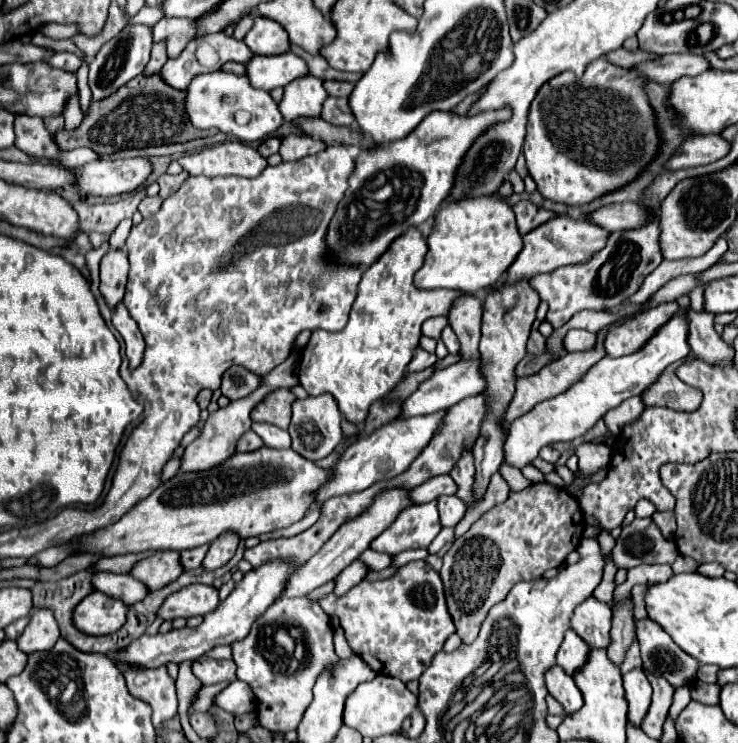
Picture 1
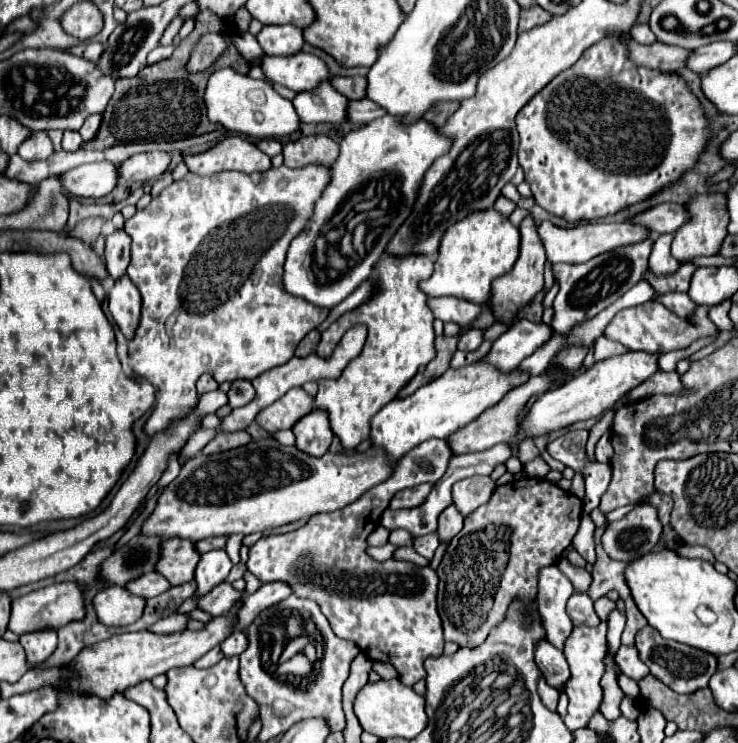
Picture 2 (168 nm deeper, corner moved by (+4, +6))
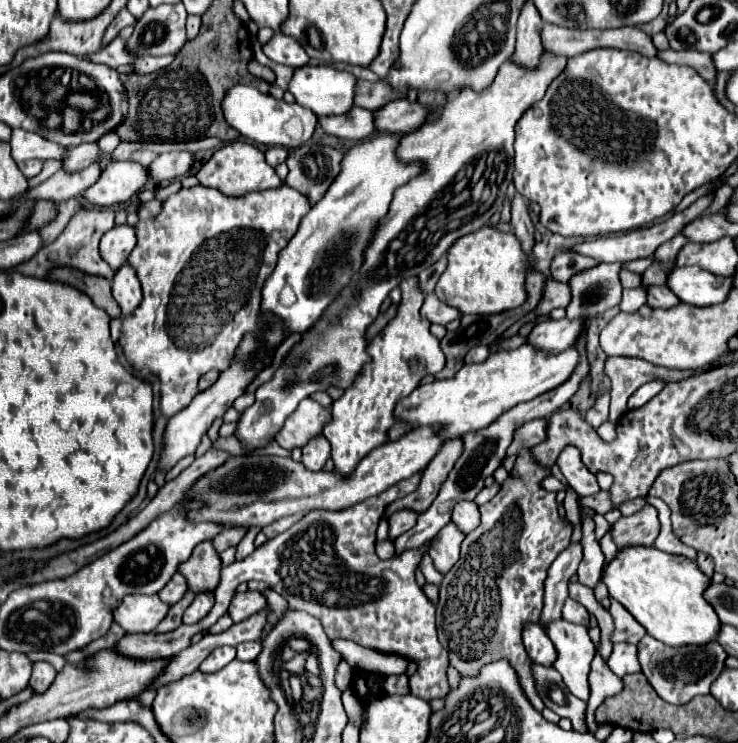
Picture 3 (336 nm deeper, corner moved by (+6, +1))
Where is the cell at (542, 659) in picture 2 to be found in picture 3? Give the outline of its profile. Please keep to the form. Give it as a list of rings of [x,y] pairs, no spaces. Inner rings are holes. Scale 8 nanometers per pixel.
[[[532,622],[526,624],[522,630],[522,640],[532,662],[540,662],[542,666],[552,666],[552,662],[556,660],[556,650],[548,634],[544,634],[544,630],[540,628],[540,624]]]

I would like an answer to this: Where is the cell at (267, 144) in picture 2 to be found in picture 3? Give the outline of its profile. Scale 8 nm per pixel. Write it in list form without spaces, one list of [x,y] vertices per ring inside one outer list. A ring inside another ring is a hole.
[[[270,148],[266,152],[266,162],[270,166],[278,166],[278,164],[282,164],[286,160],[286,156],[288,156],[288,150],[286,148]]]

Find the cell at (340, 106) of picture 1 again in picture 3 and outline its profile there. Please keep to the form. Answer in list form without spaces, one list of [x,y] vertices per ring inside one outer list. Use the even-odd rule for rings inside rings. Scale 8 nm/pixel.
[[[396,100],[386,104],[384,108],[376,110],[376,126],[378,132],[398,132],[398,134],[410,134],[418,130],[428,114],[432,114],[434,108],[422,106],[420,102],[410,100]]]

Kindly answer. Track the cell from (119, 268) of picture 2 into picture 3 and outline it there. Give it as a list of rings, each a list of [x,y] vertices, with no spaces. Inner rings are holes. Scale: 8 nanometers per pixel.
[[[122,224],[114,226],[104,234],[100,242],[100,256],[112,266],[112,270],[118,270],[122,264],[126,264],[132,248],[136,246],[136,230],[134,226]]]

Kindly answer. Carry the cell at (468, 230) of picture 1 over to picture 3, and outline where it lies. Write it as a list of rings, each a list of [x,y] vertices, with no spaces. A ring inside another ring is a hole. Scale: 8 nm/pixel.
[[[484,226],[476,234],[466,234],[448,250],[448,268],[440,276],[434,292],[444,304],[460,310],[460,314],[492,316],[526,302],[526,274],[528,258],[518,238],[512,232],[502,234]]]

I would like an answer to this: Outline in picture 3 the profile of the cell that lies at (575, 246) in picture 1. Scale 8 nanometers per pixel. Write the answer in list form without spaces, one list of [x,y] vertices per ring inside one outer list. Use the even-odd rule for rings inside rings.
[[[706,194],[702,198],[698,198],[690,208],[686,208],[684,212],[680,214],[674,214],[670,220],[666,222],[660,222],[660,224],[654,224],[654,226],[648,226],[648,228],[636,228],[636,230],[630,230],[626,234],[614,234],[614,236],[602,236],[598,240],[588,240],[588,242],[582,242],[578,246],[574,246],[572,250],[574,252],[580,252],[580,254],[586,254],[586,256],[592,256],[592,258],[598,258],[602,262],[628,262],[628,260],[638,260],[638,258],[652,258],[656,248],[662,246],[664,242],[672,240],[676,234],[680,234],[684,230],[686,224],[690,224],[692,220],[696,220],[698,216],[704,214],[704,210],[708,208],[712,196]]]

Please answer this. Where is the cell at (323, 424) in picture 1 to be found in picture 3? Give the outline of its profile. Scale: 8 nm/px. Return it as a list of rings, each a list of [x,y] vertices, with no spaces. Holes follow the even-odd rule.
[[[324,436],[314,438],[314,440],[312,440],[308,446],[304,446],[304,450],[302,450],[302,462],[304,462],[304,466],[306,466],[308,470],[314,470],[314,472],[322,470],[328,458],[330,458],[330,442],[328,442]]]

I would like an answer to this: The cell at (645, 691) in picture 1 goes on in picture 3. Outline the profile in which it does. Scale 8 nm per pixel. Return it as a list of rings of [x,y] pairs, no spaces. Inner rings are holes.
[[[628,642],[614,644],[614,650],[608,658],[608,666],[620,678],[626,676],[626,674],[638,672],[640,664],[638,664],[638,656],[636,656],[636,646],[628,644]]]

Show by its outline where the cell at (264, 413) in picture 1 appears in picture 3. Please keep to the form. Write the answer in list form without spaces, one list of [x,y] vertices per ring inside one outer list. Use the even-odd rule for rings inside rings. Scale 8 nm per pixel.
[[[306,398],[296,408],[296,414],[288,418],[288,422],[284,424],[284,430],[280,430],[280,436],[276,436],[276,442],[288,452],[292,452],[294,448],[304,448],[312,438],[322,434],[322,428],[328,422],[332,422],[330,410]]]

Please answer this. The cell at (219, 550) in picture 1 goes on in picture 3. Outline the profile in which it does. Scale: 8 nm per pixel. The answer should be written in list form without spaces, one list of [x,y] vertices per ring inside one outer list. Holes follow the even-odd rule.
[[[196,594],[192,606],[184,612],[184,624],[198,624],[202,618],[208,616],[212,606],[214,606],[212,594]]]

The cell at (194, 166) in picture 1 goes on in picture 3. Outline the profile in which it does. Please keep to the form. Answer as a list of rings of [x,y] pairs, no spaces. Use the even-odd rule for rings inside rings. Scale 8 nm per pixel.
[[[232,142],[224,148],[216,150],[214,156],[198,170],[196,178],[200,180],[200,184],[204,184],[208,188],[216,188],[222,194],[228,194],[234,198],[246,196],[248,192],[262,192],[262,190],[282,186],[282,180],[278,178],[274,168],[268,166],[268,162],[264,160],[264,154],[246,142]]]

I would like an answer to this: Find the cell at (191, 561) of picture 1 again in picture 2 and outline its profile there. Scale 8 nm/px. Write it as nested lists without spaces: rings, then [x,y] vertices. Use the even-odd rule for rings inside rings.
[[[208,537],[208,539],[202,539],[202,541],[196,543],[196,551],[206,553],[206,551],[212,551],[212,549],[224,547],[224,543],[226,543],[226,537]]]

